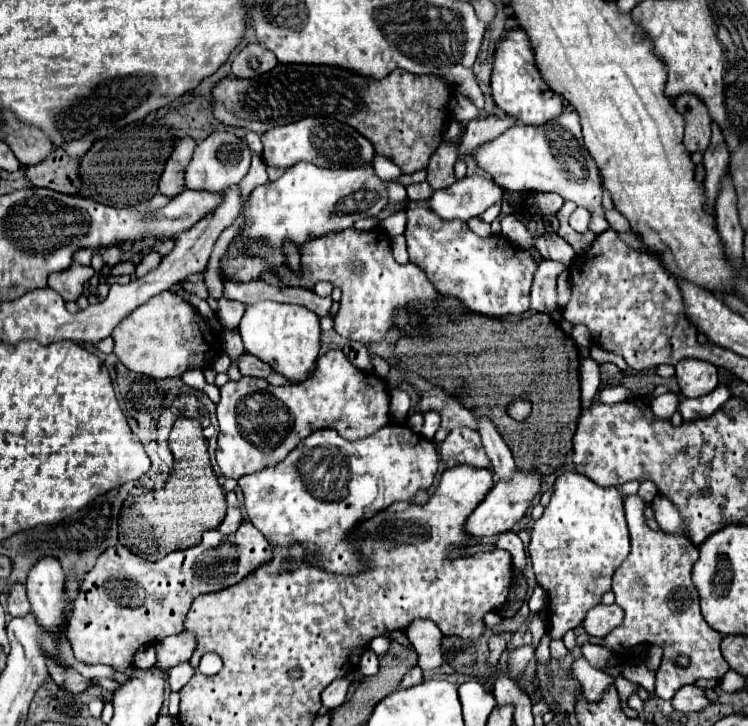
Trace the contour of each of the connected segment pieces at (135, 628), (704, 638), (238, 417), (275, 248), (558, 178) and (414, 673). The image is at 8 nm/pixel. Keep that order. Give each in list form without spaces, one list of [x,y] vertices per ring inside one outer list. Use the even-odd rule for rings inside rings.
[[[248,521],[232,535],[206,531],[198,545],[168,553],[164,563],[162,559],[154,563],[146,561],[132,555],[126,547],[114,545],[106,549],[84,575],[74,599],[68,623],[74,657],[78,661],[110,665],[116,671],[124,671],[132,667],[134,653],[140,645],[160,643],[164,637],[184,629],[186,613],[198,595],[232,587],[270,559],[272,545]]]
[[[630,495],[624,499],[626,505],[626,523],[630,529],[630,541],[632,541],[632,551],[626,557],[626,561],[616,569],[612,577],[612,593],[616,595],[616,603],[624,609],[624,621],[620,627],[610,631],[602,639],[602,647],[606,647],[614,657],[622,659],[632,653],[638,645],[658,645],[662,647],[662,665],[656,673],[656,695],[662,699],[672,699],[678,689],[684,685],[694,685],[698,679],[720,679],[724,673],[730,669],[726,659],[722,657],[720,651],[720,641],[722,635],[708,627],[700,613],[700,597],[698,589],[692,583],[692,567],[698,561],[698,547],[690,545],[690,541],[678,533],[666,533],[666,531],[654,531],[644,521],[644,507],[646,503],[638,495]],[[678,655],[688,655],[690,657],[690,667],[682,669],[674,665],[674,659]]]
[[[330,349],[328,353],[324,353],[318,359],[316,367],[318,369],[310,377],[310,381],[304,381],[300,385],[274,387],[264,379],[242,377],[240,381],[228,381],[224,387],[220,387],[222,399],[216,409],[220,425],[216,461],[224,477],[240,479],[244,475],[278,465],[294,447],[298,447],[310,433],[318,429],[334,429],[344,439],[356,441],[376,433],[382,425],[390,423],[390,391],[384,379],[354,367],[340,349]]]
[[[296,163],[278,181],[262,185],[252,193],[240,233],[252,239],[252,253],[262,255],[270,265],[282,265],[286,261],[282,253],[284,239],[290,239],[296,247],[300,247],[312,237],[352,227],[364,217],[376,217],[386,205],[388,183],[374,173],[372,165],[354,169],[324,169],[312,163]],[[258,239],[264,243],[256,243]]]
[[[576,111],[562,113],[560,117],[538,127],[516,123],[494,141],[476,147],[470,155],[480,169],[492,175],[498,187],[506,191],[528,191],[530,175],[532,191],[558,193],[564,201],[574,201],[576,205],[586,207],[592,213],[592,233],[602,233],[608,229],[602,209],[602,177],[594,159],[584,147],[580,135],[580,117]]]
[[[420,667],[412,669],[408,675],[405,675],[400,686],[402,688],[409,688],[418,685],[418,683],[422,683],[422,669]]]

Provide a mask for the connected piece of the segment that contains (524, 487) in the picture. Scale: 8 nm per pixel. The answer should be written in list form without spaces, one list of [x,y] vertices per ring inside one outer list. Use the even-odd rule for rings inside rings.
[[[516,471],[514,481],[498,481],[494,485],[494,489],[486,495],[486,499],[472,511],[472,515],[466,521],[464,531],[470,533],[472,537],[478,537],[478,539],[510,531],[514,527],[514,523],[524,517],[524,513],[530,507],[534,495],[540,491],[540,481],[542,481],[542,477],[538,473],[526,475],[522,471]]]

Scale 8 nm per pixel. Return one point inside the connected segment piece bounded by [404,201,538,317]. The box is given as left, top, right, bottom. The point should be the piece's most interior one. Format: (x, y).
(490, 275)

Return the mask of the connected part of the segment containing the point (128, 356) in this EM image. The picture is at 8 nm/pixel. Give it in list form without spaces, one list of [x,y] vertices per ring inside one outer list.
[[[164,291],[144,305],[140,305],[134,313],[124,317],[114,333],[114,355],[134,373],[142,373],[154,379],[180,377],[186,369],[192,367],[208,367],[218,353],[212,349],[214,335],[210,333],[202,315],[186,303],[182,297]]]

